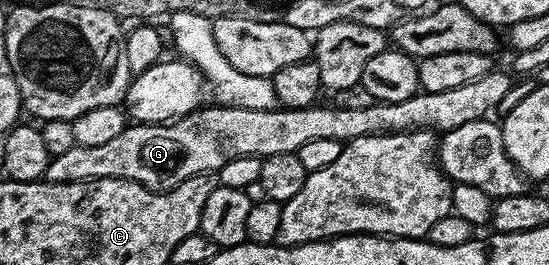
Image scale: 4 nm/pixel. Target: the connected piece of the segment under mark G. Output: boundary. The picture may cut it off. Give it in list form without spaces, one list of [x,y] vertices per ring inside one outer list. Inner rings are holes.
[[[493,69],[487,71],[478,81],[470,81],[466,85],[458,85],[458,89],[446,89],[446,93],[430,93],[420,91],[406,97],[406,101],[397,103],[378,103],[373,101],[366,109],[342,109],[335,105],[320,107],[313,105],[304,108],[288,108],[277,106],[275,109],[242,109],[241,107],[225,107],[223,105],[201,106],[189,115],[179,116],[166,123],[137,123],[125,126],[118,137],[112,138],[103,145],[82,145],[69,149],[66,153],[58,153],[48,160],[48,167],[44,170],[44,179],[50,183],[89,183],[92,179],[125,179],[141,183],[151,191],[173,191],[182,181],[195,175],[218,173],[222,165],[234,161],[238,157],[251,155],[263,157],[274,153],[297,153],[302,145],[309,141],[338,141],[345,144],[358,137],[371,135],[390,135],[394,131],[423,131],[431,129],[436,133],[443,133],[450,129],[458,129],[458,125],[470,125],[470,121],[485,118],[488,111],[495,112],[499,108],[502,97],[512,88],[513,76],[507,70]]]

